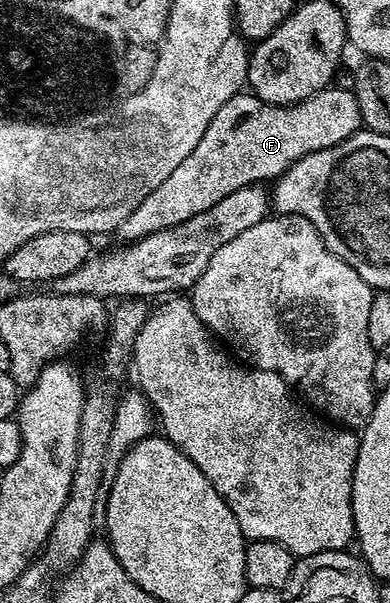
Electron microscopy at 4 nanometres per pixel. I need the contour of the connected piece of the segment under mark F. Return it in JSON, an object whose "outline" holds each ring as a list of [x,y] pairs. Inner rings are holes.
{"outline":[[[338,84],[316,92],[302,102],[297,102],[291,106],[273,106],[264,100],[260,100],[253,92],[239,92],[236,96],[232,96],[232,100],[228,100],[228,104],[224,104],[220,108],[220,112],[216,112],[216,116],[212,116],[208,128],[204,128],[204,136],[200,136],[200,144],[196,144],[196,148],[192,148],[192,152],[188,152],[188,156],[184,156],[184,160],[180,160],[180,164],[176,164],[176,168],[172,168],[168,180],[164,180],[164,184],[160,184],[160,188],[152,188],[152,192],[148,196],[144,196],[144,200],[140,200],[140,204],[136,204],[136,208],[128,216],[128,220],[124,220],[118,225],[117,237],[120,236],[122,238],[119,239],[132,243],[137,242],[138,239],[144,236],[148,236],[152,232],[160,232],[164,228],[172,228],[176,224],[184,224],[184,220],[192,220],[192,216],[200,216],[200,212],[208,212],[208,208],[212,208],[212,204],[220,204],[220,200],[224,200],[224,196],[232,196],[232,192],[236,192],[245,186],[266,184],[271,180],[276,180],[287,168],[292,164],[296,164],[296,160],[300,160],[312,152],[320,152],[324,148],[332,148],[344,140],[348,140],[361,129],[363,129],[363,125],[362,117],[360,116],[360,104],[356,100],[353,89],[346,88],[346,90],[341,90]]]}

